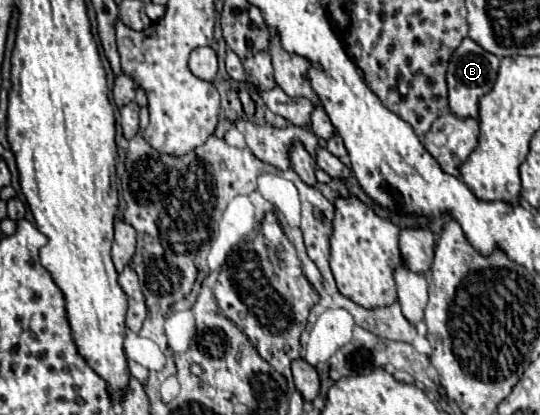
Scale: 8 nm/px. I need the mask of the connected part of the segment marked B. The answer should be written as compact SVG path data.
M464 39L460 47L452 53L450 63L448 63L448 73L446 73L446 83L448 83L448 109L452 115L466 119L478 119L478 101L484 97L488 91L492 91L492 83L496 83L498 75L498 65L500 59L496 55L488 55L478 43L472 43L472 39Z

